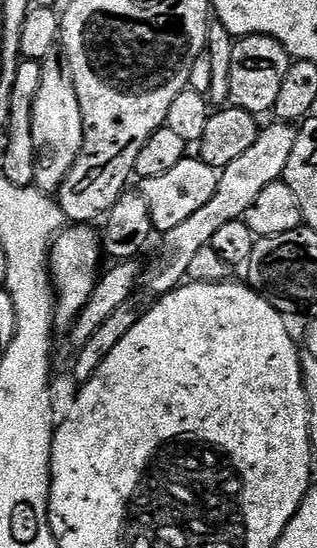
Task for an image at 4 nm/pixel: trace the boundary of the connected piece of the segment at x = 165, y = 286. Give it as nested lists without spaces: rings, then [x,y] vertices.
[[[273,121],[270,127],[262,126],[255,137],[255,145],[242,153],[231,165],[220,168],[215,197],[203,205],[203,209],[197,210],[183,225],[175,225],[175,229],[164,232],[161,243],[161,264],[153,272],[146,274],[143,279],[144,286],[154,296],[160,297],[177,290],[186,282],[191,261],[199,249],[212,244],[215,233],[227,221],[244,219],[247,209],[255,205],[255,197],[267,189],[267,185],[278,182],[284,176],[287,169],[287,161],[291,157],[291,149],[295,149],[298,128],[291,123]]]

